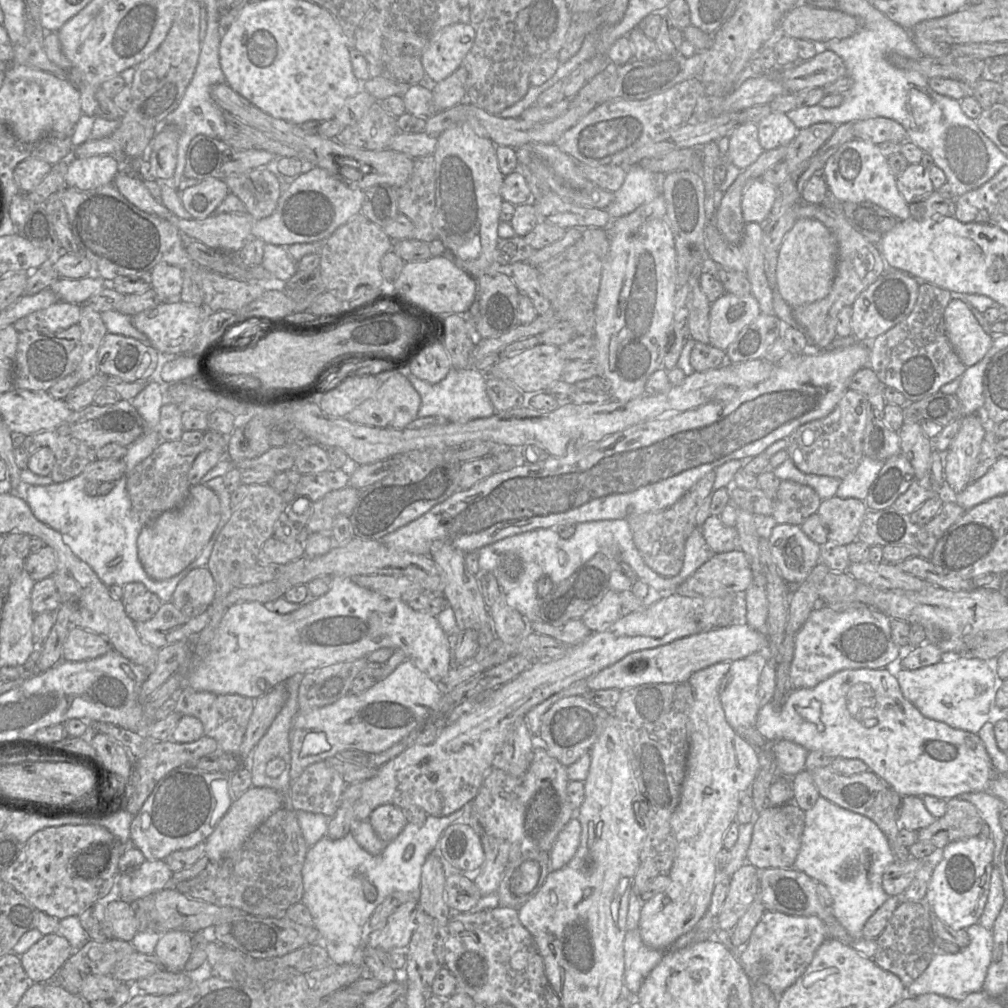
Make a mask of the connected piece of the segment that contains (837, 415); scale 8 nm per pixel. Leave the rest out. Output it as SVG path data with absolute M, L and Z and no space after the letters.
M848 389L828 416L802 425L787 438L789 459L804 473L842 480L864 458L862 443L869 409L867 396Z

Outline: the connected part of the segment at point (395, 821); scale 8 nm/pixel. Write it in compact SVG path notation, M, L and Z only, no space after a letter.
M391 804L374 809L368 822L377 836L386 843L393 841L408 823L404 810Z

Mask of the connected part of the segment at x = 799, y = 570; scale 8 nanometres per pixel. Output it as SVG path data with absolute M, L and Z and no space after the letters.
M778 524L769 538L771 555L781 575L791 586L804 582L820 561L820 545L812 541L801 526Z

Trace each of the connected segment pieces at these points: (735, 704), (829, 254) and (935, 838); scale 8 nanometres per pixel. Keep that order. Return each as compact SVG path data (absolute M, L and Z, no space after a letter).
M755 653L727 662L731 662L731 667L720 686L720 700L726 719L736 731L756 727L761 709L759 680L768 659L764 654Z
M814 218L797 219L778 250L777 288L793 308L825 298L836 273L838 245L833 233Z
M947 800L946 813L933 824L918 832L918 840L931 843L936 849L948 844L977 837L986 825L976 807L966 800Z

